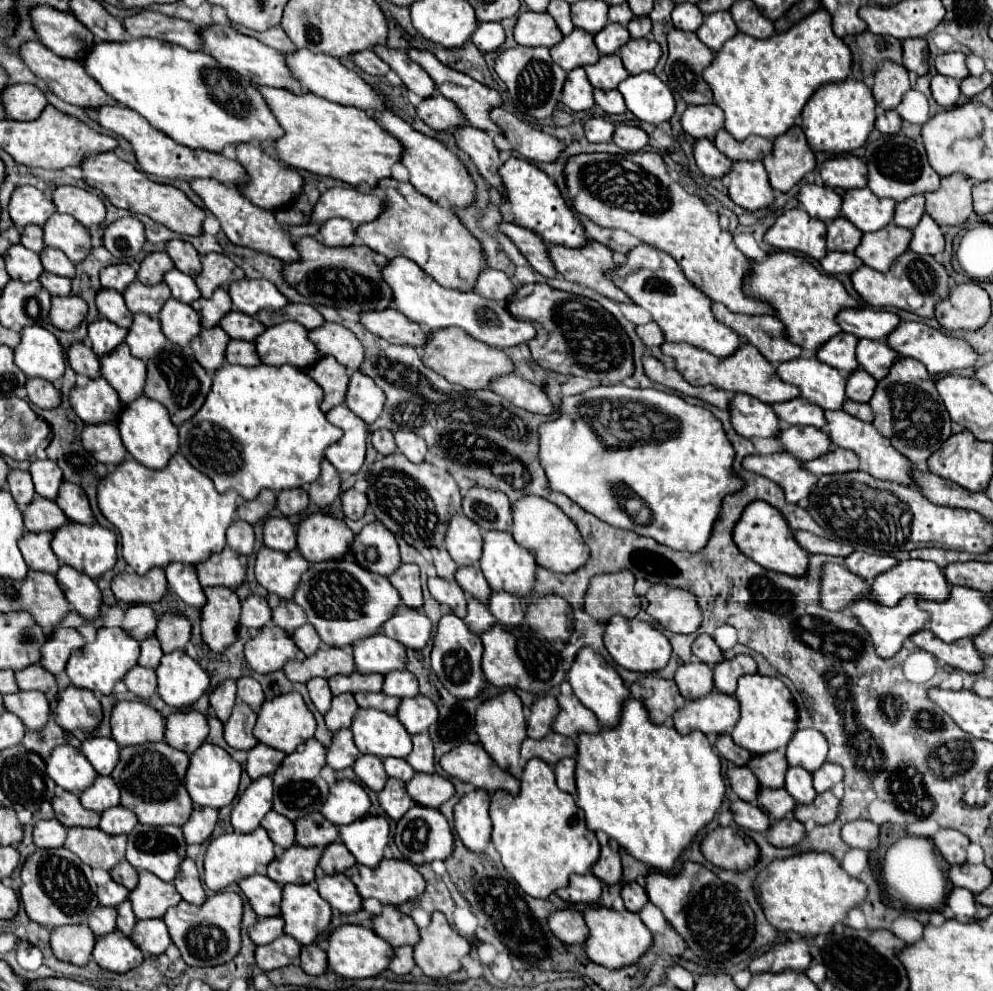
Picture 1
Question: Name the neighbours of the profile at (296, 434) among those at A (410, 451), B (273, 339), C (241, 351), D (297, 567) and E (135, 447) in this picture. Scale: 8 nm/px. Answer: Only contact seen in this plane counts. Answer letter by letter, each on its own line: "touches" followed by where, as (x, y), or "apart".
A: apart
B: touches (282, 365)
C: touches (242, 365)
D: apart
E: touches (179, 439)

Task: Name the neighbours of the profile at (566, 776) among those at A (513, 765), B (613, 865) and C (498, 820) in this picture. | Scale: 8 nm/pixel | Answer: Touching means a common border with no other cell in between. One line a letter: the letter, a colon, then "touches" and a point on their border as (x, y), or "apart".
A: apart
B: apart
C: touches (558, 785)

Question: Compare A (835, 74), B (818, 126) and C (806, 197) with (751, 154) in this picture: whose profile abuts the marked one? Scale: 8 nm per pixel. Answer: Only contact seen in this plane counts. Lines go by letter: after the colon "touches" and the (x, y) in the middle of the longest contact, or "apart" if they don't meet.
A: touches (748, 137)
B: apart
C: apart

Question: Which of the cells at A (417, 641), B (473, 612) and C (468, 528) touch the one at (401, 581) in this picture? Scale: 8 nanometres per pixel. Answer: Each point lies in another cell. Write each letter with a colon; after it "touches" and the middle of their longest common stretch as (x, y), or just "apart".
A: touches (410, 607)
B: apart
C: apart

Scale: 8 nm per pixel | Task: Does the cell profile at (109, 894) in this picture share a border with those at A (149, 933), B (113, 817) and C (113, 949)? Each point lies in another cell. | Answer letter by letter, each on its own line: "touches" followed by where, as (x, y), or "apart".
A: apart
B: apart
C: apart

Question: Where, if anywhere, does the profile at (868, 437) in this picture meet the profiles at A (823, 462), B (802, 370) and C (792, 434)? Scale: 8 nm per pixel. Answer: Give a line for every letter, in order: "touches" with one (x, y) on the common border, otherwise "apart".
A: touches (853, 451)
B: touches (832, 409)
C: touches (828, 436)

